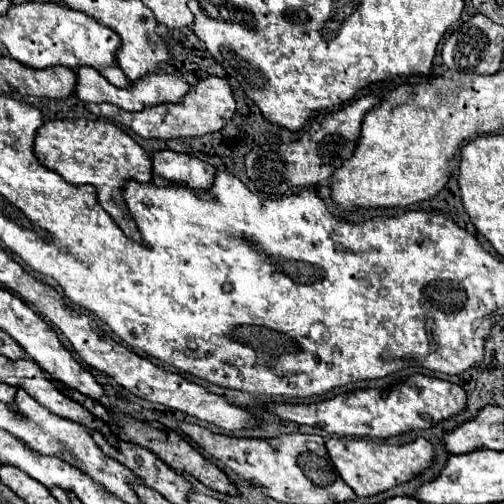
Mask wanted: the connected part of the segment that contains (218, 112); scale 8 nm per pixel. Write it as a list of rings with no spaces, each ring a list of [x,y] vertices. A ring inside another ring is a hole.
[[[209,76],[209,78],[201,80],[199,84],[195,84],[193,92],[189,92],[185,96],[185,100],[181,100],[177,104],[157,104],[157,106],[145,108],[141,112],[125,112],[117,106],[109,106],[109,104],[87,104],[87,108],[101,118],[107,118],[115,124],[131,128],[135,134],[139,134],[143,138],[169,140],[169,138],[179,138],[179,136],[187,138],[187,136],[203,136],[203,134],[219,132],[225,124],[229,124],[233,120],[237,104],[235,104],[235,96],[233,96],[229,82],[223,78],[217,78],[217,76]]]

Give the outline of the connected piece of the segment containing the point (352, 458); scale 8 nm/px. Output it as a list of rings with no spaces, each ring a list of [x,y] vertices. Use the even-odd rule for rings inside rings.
[[[329,438],[325,440],[329,458],[333,460],[339,476],[353,488],[357,496],[373,496],[377,492],[389,490],[397,484],[411,480],[415,474],[423,472],[433,464],[433,446],[425,438],[415,438],[413,442],[401,446],[377,444],[373,440],[347,440],[347,438]]]

